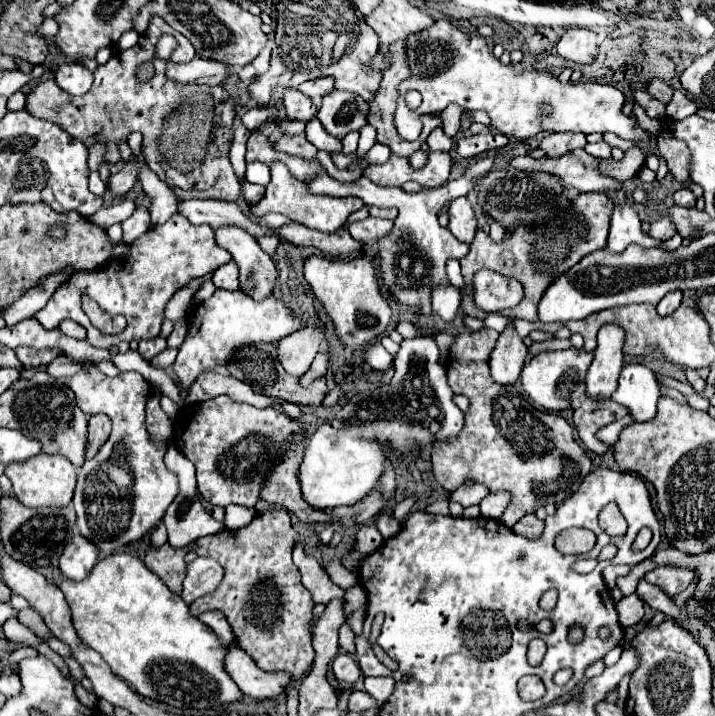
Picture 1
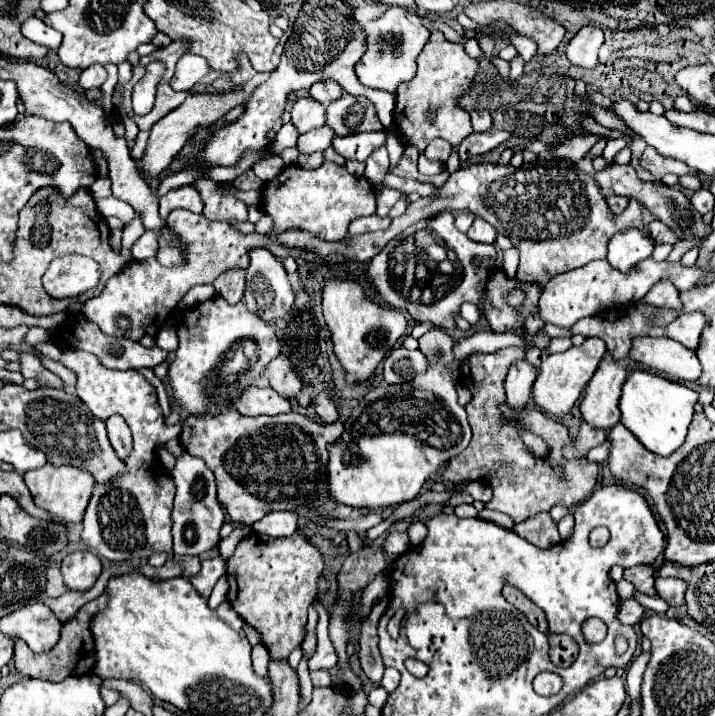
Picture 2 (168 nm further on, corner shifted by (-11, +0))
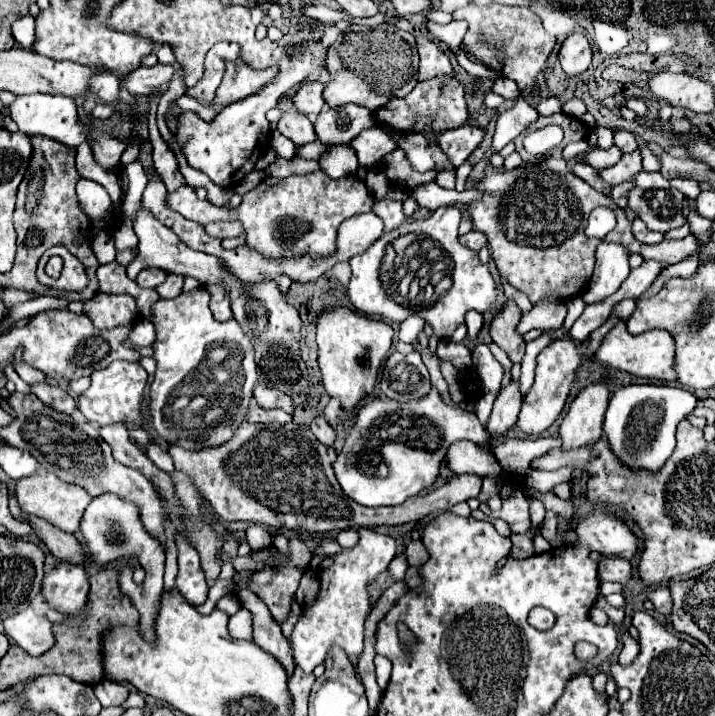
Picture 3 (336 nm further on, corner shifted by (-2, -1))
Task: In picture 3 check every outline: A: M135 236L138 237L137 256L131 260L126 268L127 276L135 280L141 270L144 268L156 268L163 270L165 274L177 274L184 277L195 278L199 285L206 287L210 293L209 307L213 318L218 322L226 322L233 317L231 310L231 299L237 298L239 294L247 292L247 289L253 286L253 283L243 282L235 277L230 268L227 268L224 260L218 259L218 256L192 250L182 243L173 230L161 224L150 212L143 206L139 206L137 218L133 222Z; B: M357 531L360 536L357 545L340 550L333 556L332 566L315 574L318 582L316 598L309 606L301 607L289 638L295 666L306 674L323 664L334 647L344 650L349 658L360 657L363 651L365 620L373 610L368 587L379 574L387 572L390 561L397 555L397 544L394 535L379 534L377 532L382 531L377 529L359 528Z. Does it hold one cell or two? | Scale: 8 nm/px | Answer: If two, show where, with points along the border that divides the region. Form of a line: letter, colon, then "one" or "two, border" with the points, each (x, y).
A: two, border (205, 286), (218, 283), (231, 298)
B: one

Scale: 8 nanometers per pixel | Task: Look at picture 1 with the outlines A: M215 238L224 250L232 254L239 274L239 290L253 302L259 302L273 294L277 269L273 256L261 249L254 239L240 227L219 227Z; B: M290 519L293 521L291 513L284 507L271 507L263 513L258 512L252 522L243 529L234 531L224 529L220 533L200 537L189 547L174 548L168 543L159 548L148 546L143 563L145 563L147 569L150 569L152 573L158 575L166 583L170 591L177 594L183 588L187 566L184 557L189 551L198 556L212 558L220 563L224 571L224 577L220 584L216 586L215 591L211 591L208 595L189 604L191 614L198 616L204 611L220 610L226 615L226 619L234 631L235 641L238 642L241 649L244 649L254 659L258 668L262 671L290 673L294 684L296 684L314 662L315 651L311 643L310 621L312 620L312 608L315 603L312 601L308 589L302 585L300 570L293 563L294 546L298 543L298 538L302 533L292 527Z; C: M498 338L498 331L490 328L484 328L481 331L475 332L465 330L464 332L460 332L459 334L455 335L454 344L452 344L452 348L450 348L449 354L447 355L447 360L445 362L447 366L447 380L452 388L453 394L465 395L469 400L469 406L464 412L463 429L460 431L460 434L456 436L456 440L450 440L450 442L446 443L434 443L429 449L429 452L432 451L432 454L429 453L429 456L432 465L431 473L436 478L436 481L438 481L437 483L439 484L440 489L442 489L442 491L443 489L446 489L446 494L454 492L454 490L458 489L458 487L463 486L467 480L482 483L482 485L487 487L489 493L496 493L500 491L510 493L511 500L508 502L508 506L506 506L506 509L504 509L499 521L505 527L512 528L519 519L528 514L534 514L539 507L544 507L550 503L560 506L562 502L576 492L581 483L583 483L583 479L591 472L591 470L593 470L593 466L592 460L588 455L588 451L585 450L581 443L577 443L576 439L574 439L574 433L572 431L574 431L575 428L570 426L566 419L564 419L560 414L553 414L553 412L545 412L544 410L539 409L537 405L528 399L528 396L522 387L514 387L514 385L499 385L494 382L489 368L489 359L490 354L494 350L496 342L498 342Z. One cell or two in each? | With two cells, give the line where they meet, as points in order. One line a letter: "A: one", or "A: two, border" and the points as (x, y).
A: one
B: one
C: one

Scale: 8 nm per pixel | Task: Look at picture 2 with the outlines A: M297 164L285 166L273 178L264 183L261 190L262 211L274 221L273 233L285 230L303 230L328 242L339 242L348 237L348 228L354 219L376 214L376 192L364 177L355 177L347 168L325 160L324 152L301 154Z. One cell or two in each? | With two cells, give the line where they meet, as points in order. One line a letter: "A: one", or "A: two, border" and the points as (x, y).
A: two, border (325, 160), (317, 168), (311, 170), (296, 164)

